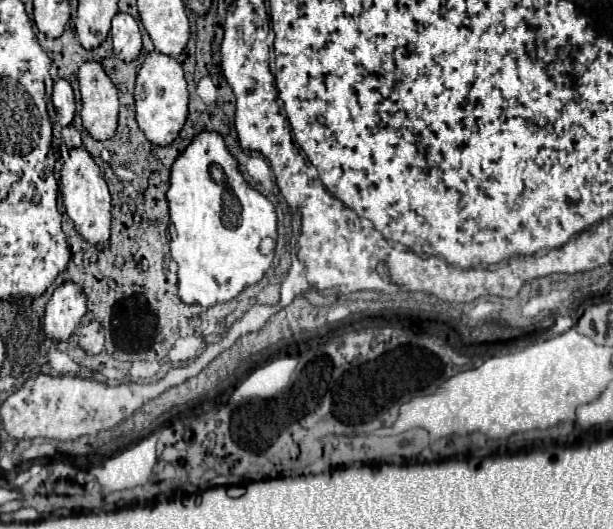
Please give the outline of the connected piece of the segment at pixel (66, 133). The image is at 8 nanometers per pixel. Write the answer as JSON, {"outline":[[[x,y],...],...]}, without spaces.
{"outline":[[[66,126],[66,128],[62,130],[62,140],[66,142],[68,148],[80,148],[80,146],[82,146],[80,132],[78,132],[74,126]]]}

